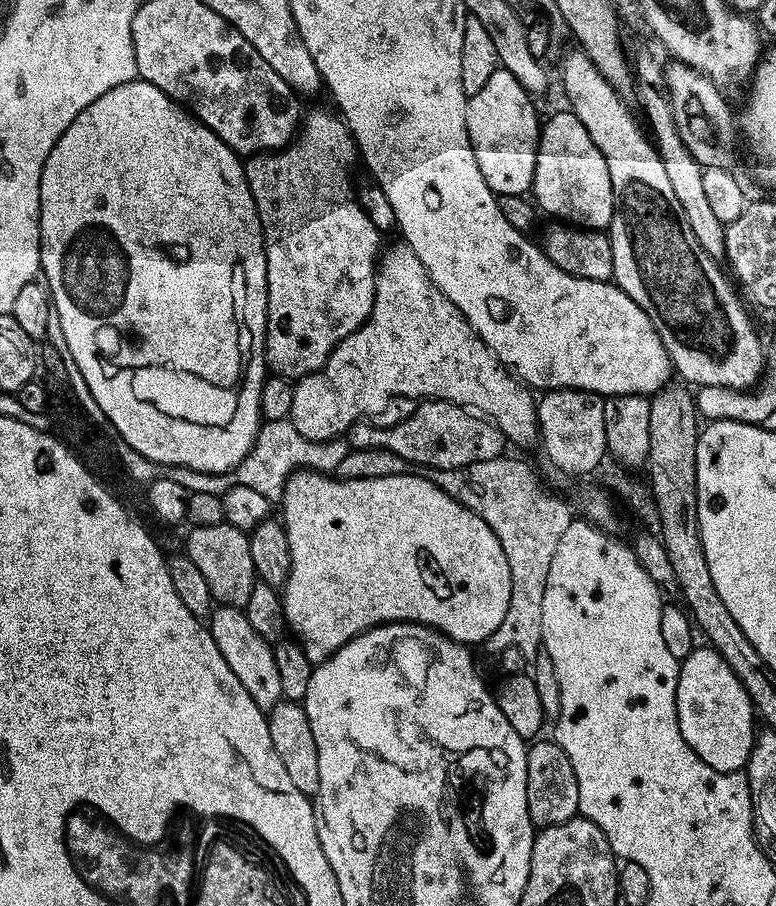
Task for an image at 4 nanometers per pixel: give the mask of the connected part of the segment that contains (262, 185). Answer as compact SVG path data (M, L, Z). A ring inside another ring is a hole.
M305 115L298 135L288 147L278 152L257 152L243 161L244 177L264 231L268 283L268 335L264 338L264 362L277 376L299 378L319 372L332 351L372 315L382 234L364 211L358 192L352 189L348 163L357 156L356 141L347 124L332 124L328 116Z

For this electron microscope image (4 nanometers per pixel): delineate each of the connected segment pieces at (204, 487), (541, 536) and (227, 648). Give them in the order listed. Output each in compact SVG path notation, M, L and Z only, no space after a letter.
M291 419L264 420L260 426L252 448L248 451L246 459L231 473L198 472L188 467L169 467L166 475L171 481L178 482L180 486L191 493L214 493L222 496L235 484L250 486L250 490L258 490L262 498L269 502L280 502L284 499L284 487L289 476L294 472L307 470L309 472L335 473L338 466L342 466L342 458L350 451L347 439L311 440L302 438L293 426Z
M505 454L490 458L490 462L474 462L461 468L433 468L430 479L494 530L498 542L502 542L506 562L510 562L510 606L506 606L506 618L490 634L486 648L498 654L506 646L518 646L525 661L532 662L542 647L542 594L546 594L546 574L550 574L550 558L554 558L554 550L558 550L558 542L566 534L568 523L564 521L564 512L569 505L540 485L526 461L511 460L510 456Z
M217 607L210 616L210 631L222 658L226 658L226 666L234 670L234 678L242 682L246 694L254 698L258 707L273 708L282 698L282 681L272 657L273 645L250 626L250 618L246 618L242 608Z

